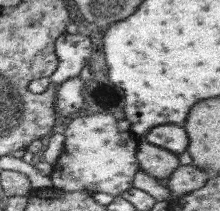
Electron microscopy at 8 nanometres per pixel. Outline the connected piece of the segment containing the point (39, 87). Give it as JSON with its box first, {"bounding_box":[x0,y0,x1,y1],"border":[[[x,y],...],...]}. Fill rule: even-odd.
{"bounding_box":[28,32,92,94],"border":[[[65,32],[56,38],[54,52],[58,59],[56,70],[49,77],[31,80],[28,84],[28,91],[32,94],[44,92],[48,84],[59,86],[66,79],[78,77],[82,66],[92,54],[92,44],[87,36]]]}

